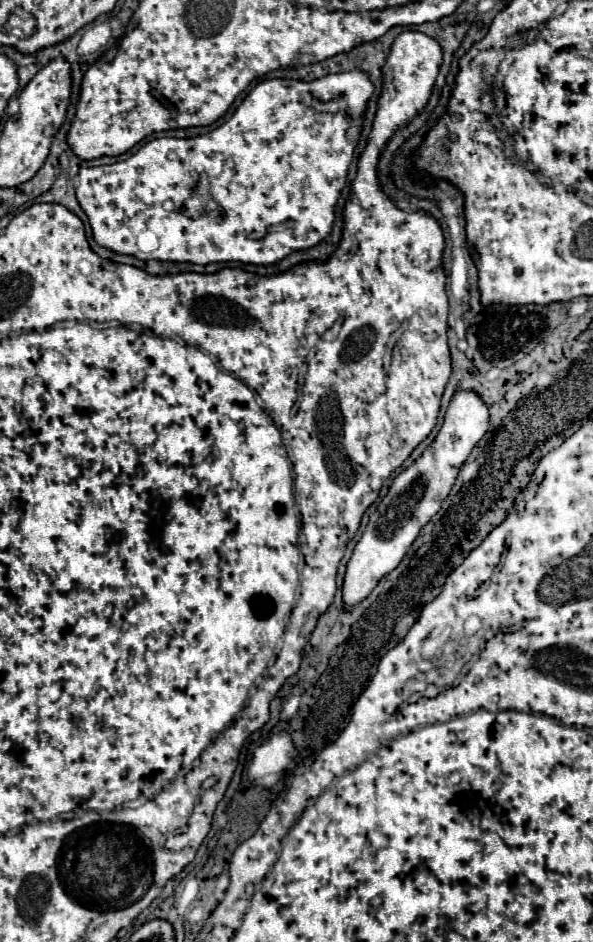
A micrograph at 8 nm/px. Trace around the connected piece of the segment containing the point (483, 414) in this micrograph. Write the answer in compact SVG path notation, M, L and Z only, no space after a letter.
M457 390L449 402L445 422L433 444L425 448L425 452L409 468L405 468L401 474L393 478L393 484L387 496L379 502L377 512L369 516L369 524L347 564L343 582L345 608L353 608L361 600L365 600L377 586L377 582L399 566L409 546L417 538L419 530L441 508L441 502L447 498L451 486L455 484L461 464L467 460L471 450L483 438L487 428L489 428L489 410L481 396L475 390Z

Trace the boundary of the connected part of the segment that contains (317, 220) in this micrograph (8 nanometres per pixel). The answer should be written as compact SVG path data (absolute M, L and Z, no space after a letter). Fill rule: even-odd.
M363 70L327 74L313 82L279 78L263 80L251 90L225 124L207 134L185 140L157 138L143 144L127 160L107 166L81 168L75 196L89 218L95 242L117 254L129 254L139 260L191 264L243 262L255 266L271 266L291 252L317 246L333 230L335 206L347 182L347 170L353 160L353 150L361 138L363 116L373 92L375 84ZM333 100L343 100L343 106L333 106L341 110L329 110ZM203 172L209 178L211 194L207 214L201 218L187 218L179 210L167 212L163 202L185 202L195 192L197 180ZM151 234L155 235L155 243L149 238Z

